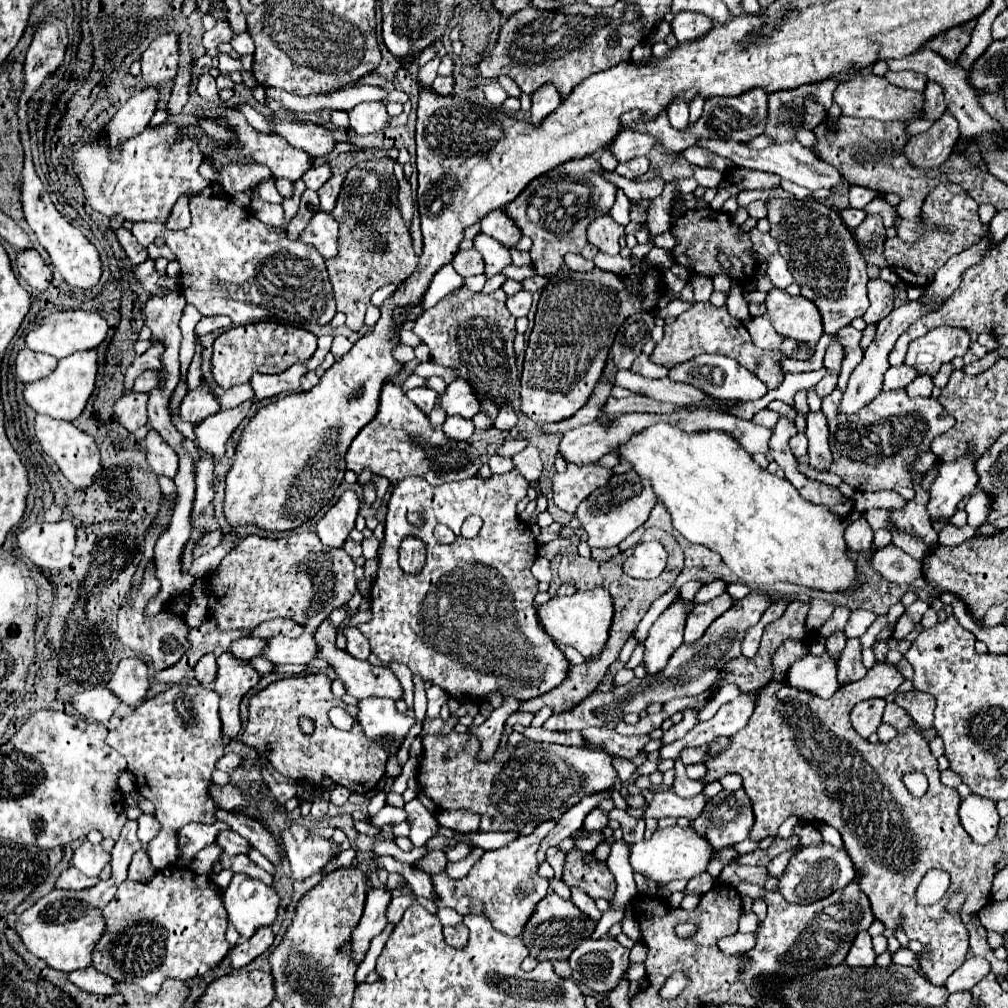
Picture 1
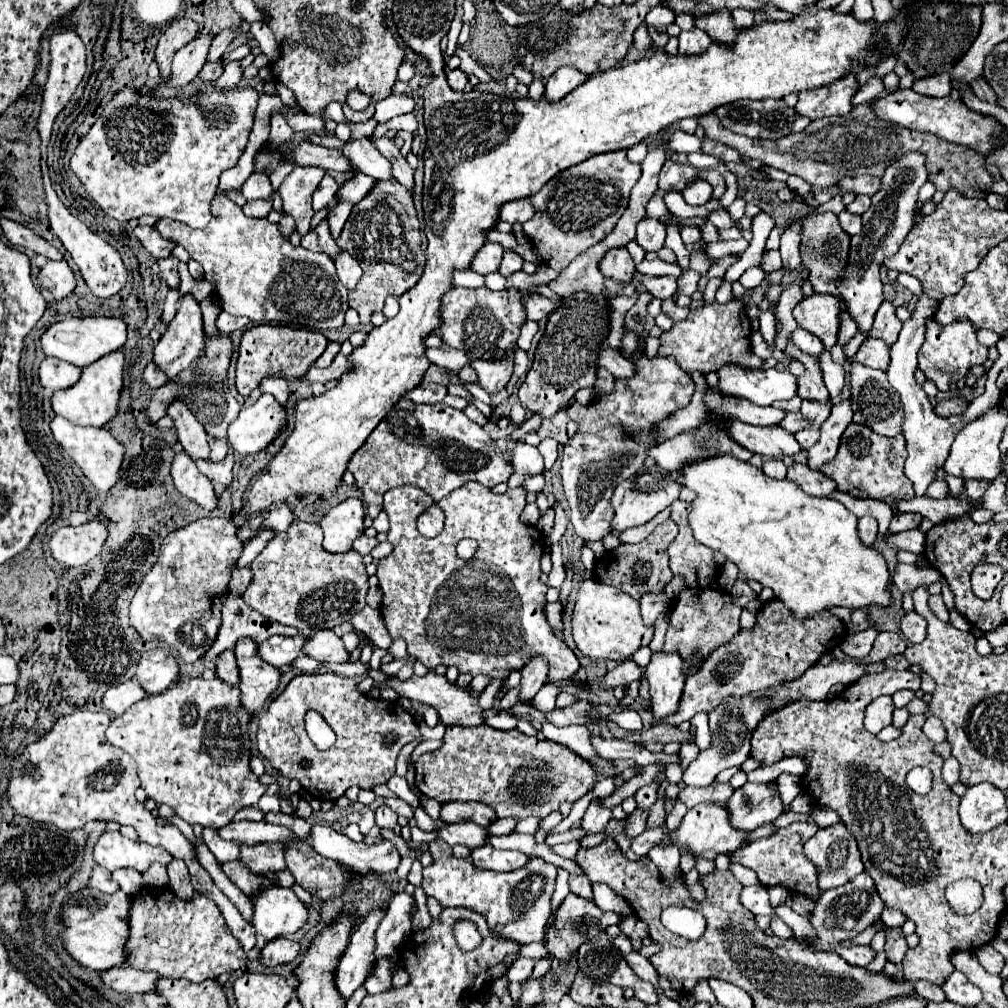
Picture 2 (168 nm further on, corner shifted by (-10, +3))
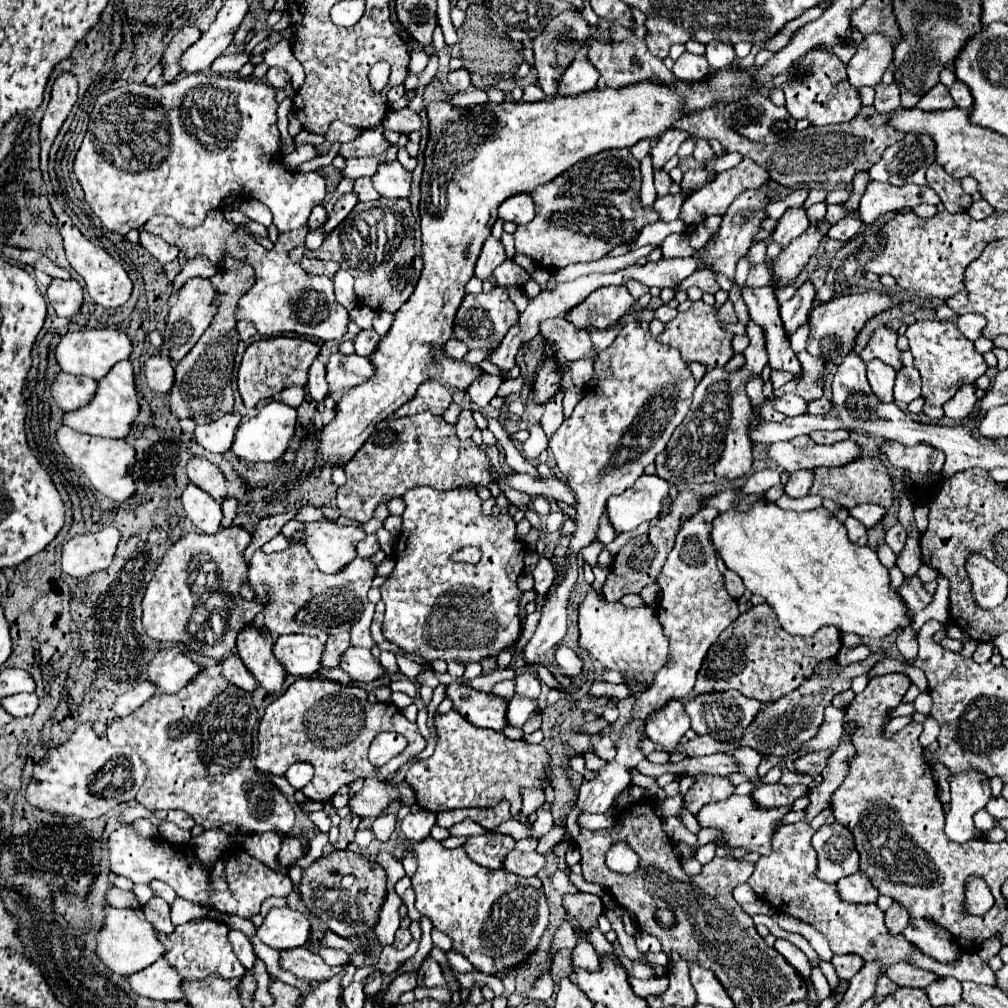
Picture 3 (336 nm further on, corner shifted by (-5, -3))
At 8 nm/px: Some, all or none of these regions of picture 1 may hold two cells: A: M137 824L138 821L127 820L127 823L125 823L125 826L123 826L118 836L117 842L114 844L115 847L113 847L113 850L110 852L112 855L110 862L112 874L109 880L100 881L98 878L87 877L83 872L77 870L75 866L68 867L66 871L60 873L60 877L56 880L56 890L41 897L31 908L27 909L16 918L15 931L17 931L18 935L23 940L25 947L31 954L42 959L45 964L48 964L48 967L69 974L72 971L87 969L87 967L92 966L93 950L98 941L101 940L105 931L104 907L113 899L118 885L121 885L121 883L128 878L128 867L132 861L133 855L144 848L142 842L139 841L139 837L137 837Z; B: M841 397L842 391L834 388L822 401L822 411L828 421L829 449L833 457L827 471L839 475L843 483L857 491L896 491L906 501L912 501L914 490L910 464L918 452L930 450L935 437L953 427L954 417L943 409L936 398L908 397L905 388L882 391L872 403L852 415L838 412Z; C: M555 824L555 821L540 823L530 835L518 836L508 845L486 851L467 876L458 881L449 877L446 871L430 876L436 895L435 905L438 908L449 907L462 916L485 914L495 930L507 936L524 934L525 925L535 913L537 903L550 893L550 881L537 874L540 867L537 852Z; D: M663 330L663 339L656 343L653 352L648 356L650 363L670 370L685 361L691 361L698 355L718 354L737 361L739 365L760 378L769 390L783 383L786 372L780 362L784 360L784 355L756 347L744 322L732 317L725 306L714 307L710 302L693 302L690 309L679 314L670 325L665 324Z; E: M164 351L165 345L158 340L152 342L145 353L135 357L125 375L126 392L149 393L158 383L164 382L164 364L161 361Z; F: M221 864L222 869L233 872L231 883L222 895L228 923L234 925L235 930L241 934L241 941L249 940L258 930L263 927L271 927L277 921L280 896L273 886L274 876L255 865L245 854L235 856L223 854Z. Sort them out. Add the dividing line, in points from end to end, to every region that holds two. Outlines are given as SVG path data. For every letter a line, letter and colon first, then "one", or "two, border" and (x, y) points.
A: two, border (100, 881), (97, 881), (92, 886), (79, 889), (56, 888)
B: one
C: one
D: one
E: two, border (159, 382), (156, 379), (157, 372), (153, 369), (146, 369), (134, 381), (132, 389)
F: two, border (233, 874), (248, 874), (253, 878), (262, 880), (266, 884), (272, 885)

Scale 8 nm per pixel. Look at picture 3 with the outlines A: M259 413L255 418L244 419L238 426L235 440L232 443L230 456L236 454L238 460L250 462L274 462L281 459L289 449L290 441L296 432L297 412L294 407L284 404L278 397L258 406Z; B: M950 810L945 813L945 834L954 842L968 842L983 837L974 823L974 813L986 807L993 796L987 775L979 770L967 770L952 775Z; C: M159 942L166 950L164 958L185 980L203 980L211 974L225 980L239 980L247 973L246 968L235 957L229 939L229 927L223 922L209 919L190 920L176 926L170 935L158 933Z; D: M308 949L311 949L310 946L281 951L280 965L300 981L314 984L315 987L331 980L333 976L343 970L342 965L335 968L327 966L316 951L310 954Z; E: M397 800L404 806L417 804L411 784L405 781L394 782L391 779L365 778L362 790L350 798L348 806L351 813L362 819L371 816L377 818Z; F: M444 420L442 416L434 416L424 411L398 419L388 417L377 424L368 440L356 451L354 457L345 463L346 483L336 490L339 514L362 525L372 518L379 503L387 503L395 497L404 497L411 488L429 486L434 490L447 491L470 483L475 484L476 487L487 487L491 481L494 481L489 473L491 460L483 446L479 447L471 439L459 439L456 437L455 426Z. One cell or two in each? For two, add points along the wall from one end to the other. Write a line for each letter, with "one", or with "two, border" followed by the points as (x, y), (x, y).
A: one
B: one
C: one
D: one
E: one
F: one

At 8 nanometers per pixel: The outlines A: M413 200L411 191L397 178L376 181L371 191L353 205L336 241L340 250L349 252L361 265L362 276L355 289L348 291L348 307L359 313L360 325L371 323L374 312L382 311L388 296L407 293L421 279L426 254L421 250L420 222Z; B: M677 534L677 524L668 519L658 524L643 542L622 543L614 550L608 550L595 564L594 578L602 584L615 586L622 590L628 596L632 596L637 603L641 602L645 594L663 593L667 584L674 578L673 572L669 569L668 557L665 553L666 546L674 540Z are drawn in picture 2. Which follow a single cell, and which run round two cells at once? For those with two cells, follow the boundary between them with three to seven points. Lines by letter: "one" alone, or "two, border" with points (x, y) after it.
A: one
B: one

